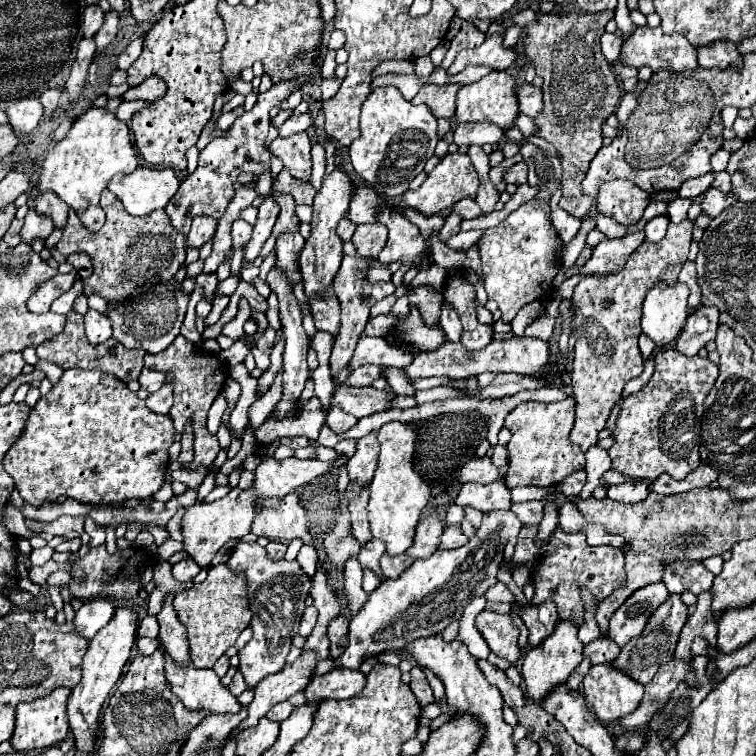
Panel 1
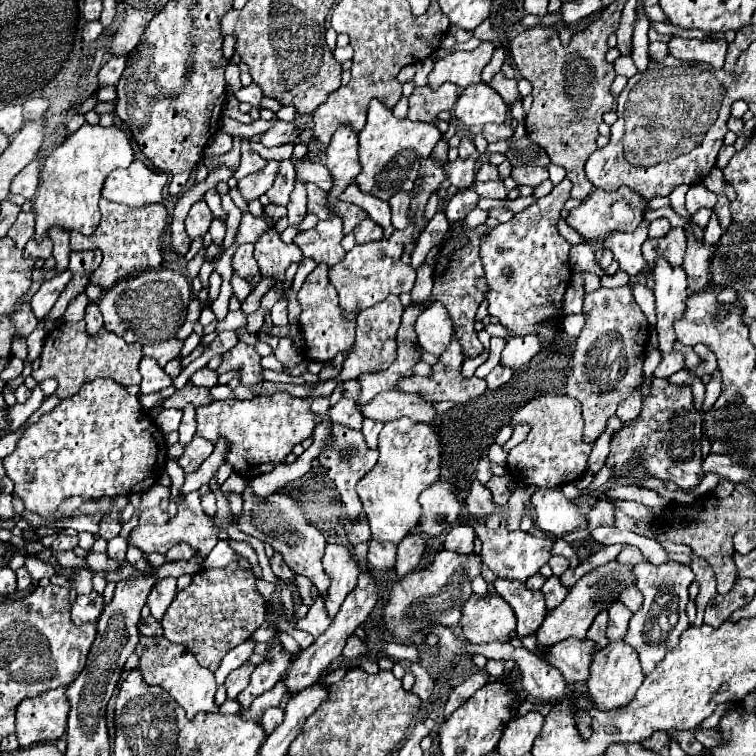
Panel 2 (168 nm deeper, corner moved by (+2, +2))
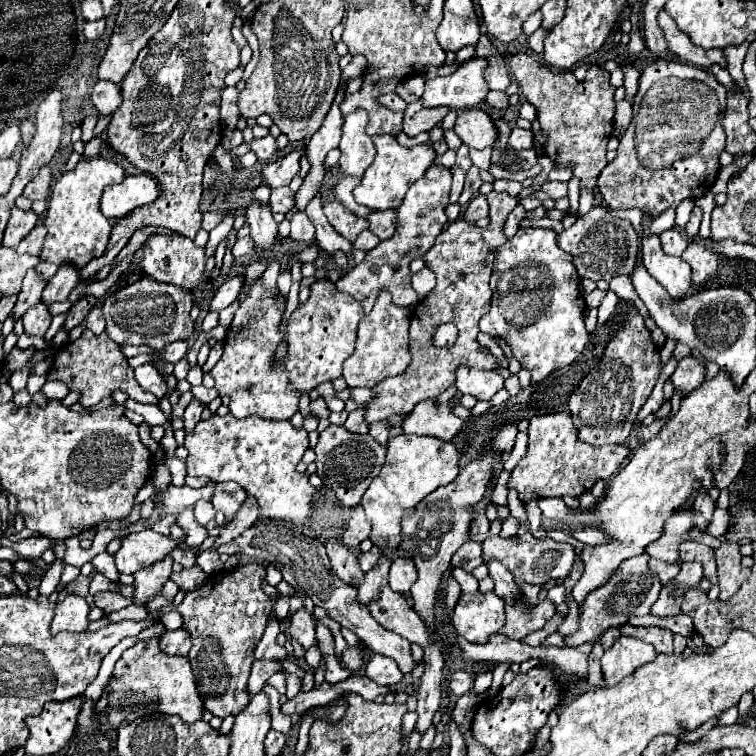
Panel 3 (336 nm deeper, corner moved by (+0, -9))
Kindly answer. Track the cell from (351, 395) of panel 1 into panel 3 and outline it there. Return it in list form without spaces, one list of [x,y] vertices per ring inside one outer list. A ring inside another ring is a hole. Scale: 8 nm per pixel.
[[[451,386],[443,394],[419,402],[403,422],[403,432],[417,436],[435,436],[449,442],[463,428],[463,420],[449,408],[449,400],[455,394],[457,388]]]

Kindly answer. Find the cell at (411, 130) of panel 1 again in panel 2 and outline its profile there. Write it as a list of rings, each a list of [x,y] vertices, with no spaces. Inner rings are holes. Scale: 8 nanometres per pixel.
[[[373,99],[367,111],[367,125],[359,133],[361,173],[355,177],[355,183],[359,185],[359,189],[369,191],[379,199],[389,199],[399,191],[411,191],[421,167],[421,157],[429,157],[439,139],[441,131],[435,123],[397,119],[393,115],[393,109]]]

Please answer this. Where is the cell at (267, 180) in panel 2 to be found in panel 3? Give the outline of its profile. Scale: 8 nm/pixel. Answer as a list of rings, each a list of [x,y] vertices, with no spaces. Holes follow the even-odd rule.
[[[305,146],[303,148],[295,148],[291,154],[267,164],[263,168],[265,180],[263,184],[271,186],[271,188],[281,188],[281,186],[289,186],[289,182],[293,180],[293,176],[299,174],[299,160],[305,154]]]

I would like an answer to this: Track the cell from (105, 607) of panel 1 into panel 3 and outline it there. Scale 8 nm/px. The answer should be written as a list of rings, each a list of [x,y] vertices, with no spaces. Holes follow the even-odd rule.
[[[69,594],[65,600],[57,602],[55,618],[51,622],[51,634],[57,632],[83,632],[89,624],[87,620],[89,604],[81,596]]]

